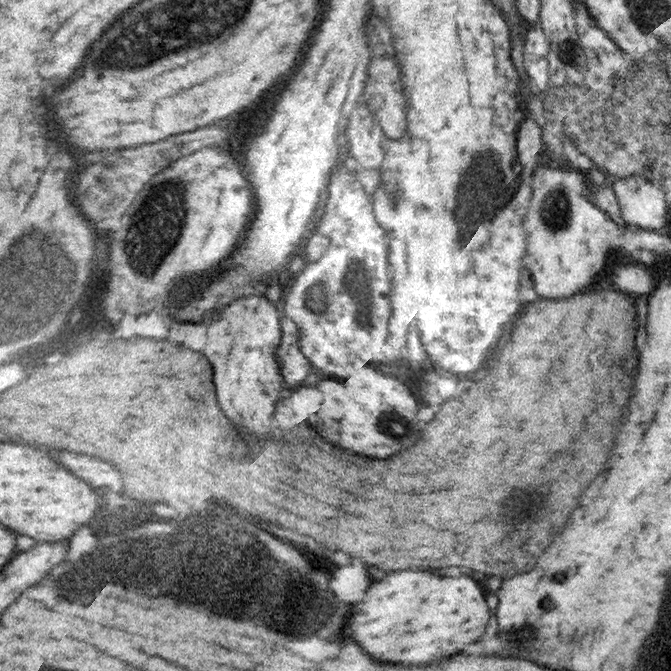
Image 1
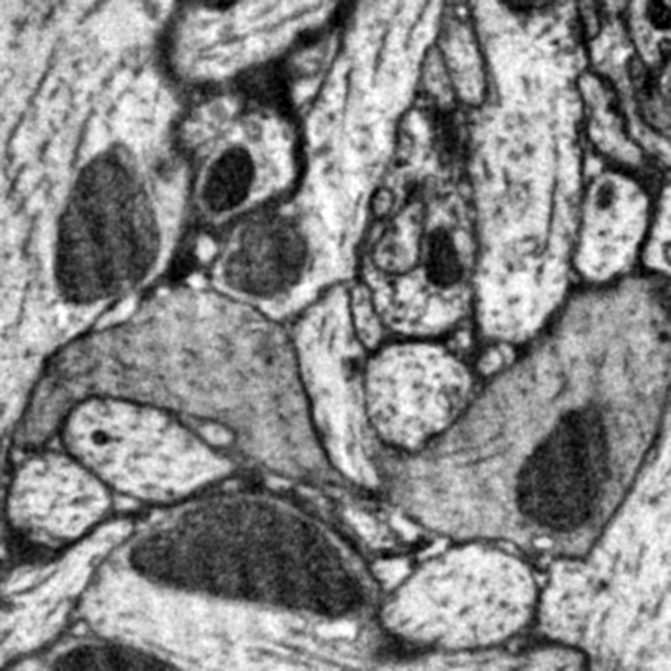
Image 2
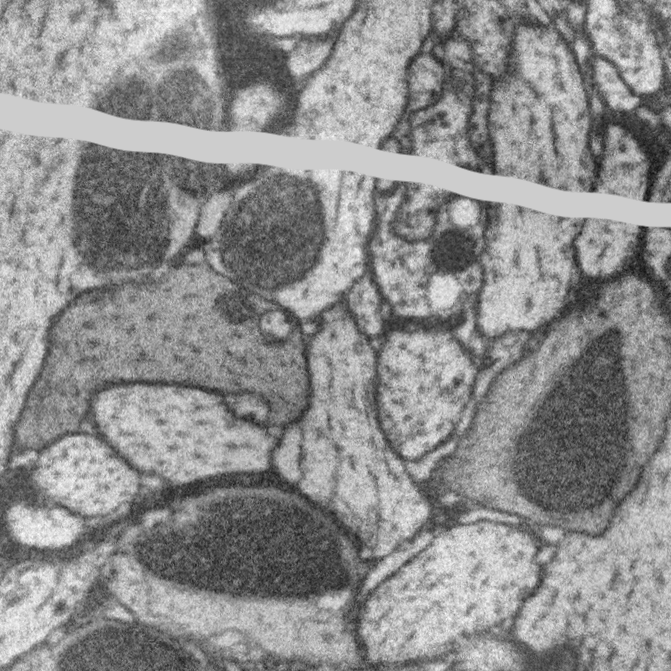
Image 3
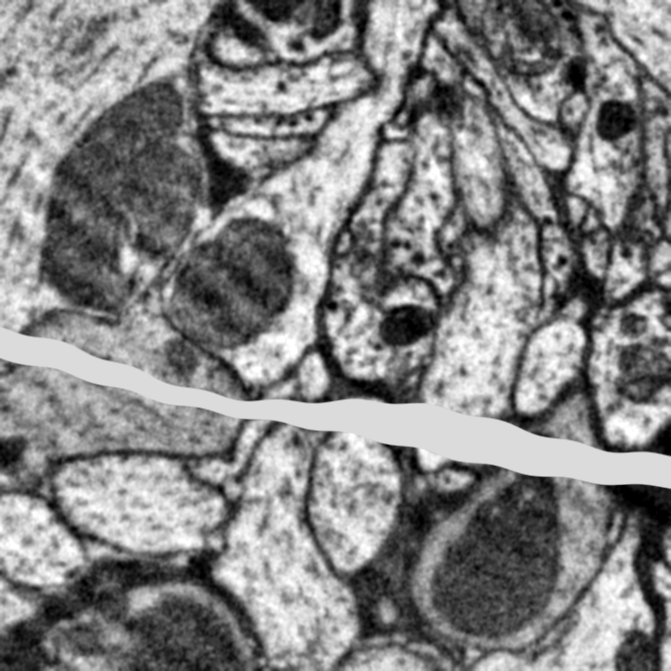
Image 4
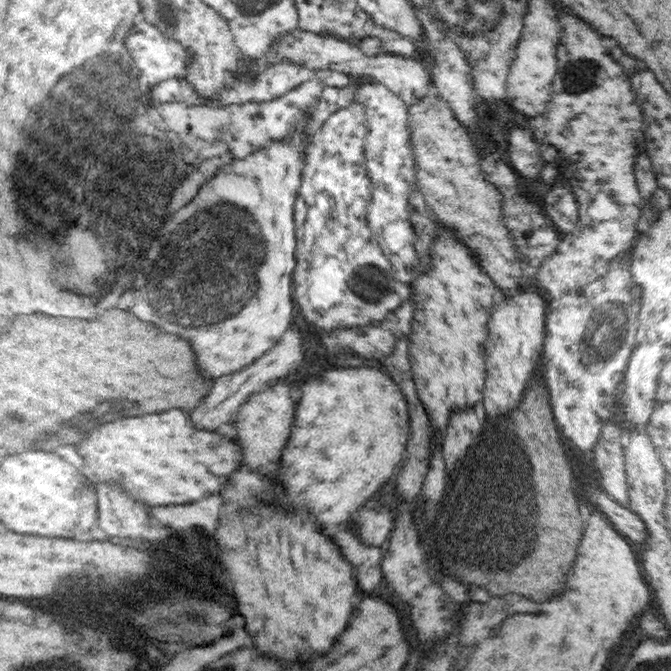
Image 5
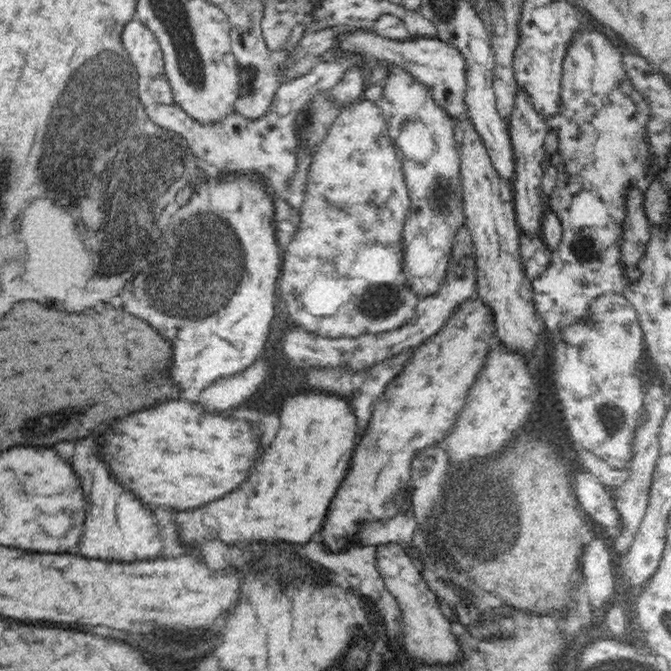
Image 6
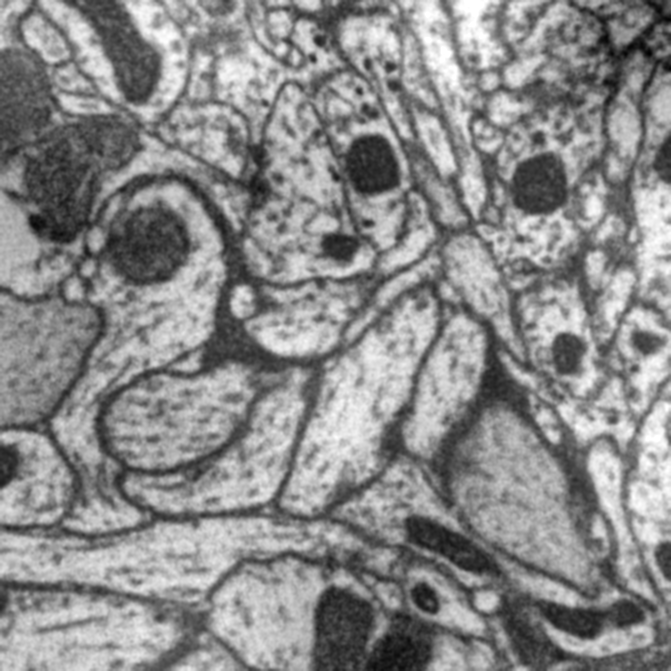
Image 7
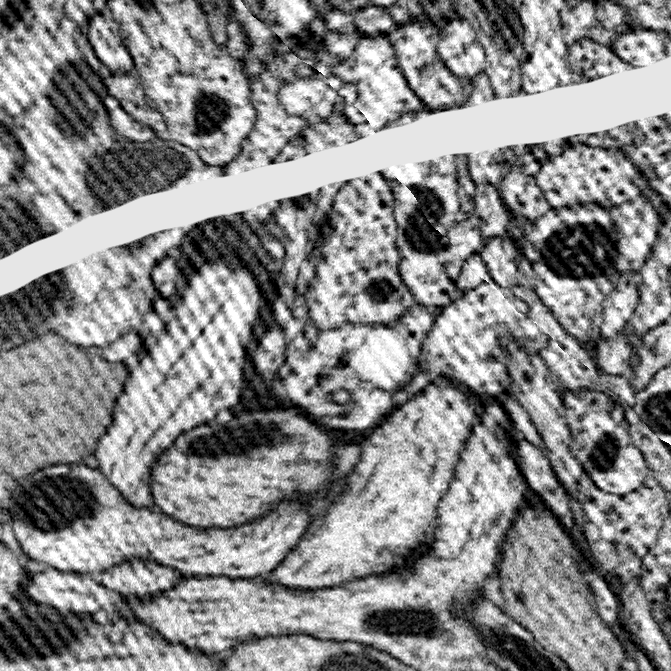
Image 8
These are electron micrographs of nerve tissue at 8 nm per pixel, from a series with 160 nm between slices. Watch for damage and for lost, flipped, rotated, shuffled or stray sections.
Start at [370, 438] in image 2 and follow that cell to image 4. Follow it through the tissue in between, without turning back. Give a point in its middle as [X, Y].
[306, 616]

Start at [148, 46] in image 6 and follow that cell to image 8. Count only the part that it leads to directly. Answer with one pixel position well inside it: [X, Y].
[106, 40]

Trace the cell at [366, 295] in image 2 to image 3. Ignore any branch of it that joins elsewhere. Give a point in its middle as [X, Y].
[365, 302]

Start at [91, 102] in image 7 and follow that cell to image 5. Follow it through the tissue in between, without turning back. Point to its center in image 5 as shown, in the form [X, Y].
[229, 134]

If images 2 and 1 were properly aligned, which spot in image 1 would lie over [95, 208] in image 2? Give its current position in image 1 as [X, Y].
[17, 253]

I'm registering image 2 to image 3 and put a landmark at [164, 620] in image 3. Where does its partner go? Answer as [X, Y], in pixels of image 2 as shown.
[145, 639]

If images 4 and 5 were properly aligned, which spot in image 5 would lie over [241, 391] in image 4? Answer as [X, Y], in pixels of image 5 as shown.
[225, 364]

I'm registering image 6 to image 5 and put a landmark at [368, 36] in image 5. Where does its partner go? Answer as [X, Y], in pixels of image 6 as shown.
[393, 24]

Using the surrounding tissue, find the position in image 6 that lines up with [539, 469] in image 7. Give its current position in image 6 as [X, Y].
[553, 537]

